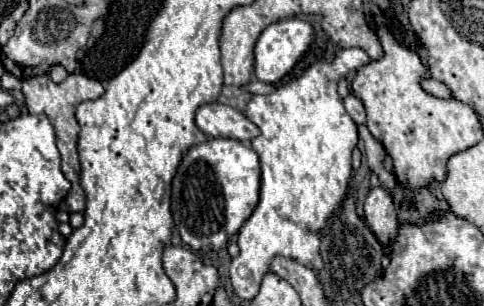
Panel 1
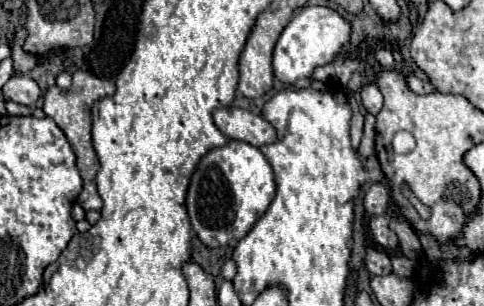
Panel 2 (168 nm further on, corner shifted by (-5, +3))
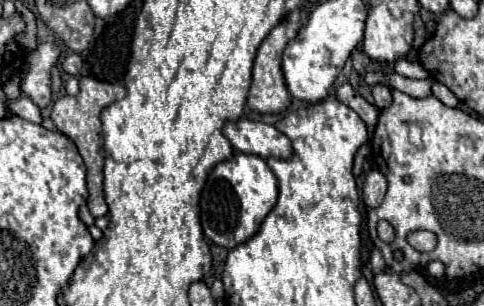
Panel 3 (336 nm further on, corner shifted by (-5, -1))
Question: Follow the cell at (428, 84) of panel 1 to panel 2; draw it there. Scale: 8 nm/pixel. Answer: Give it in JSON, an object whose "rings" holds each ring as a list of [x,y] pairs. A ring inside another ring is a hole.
{"rings":[[[414,73],[408,75],[408,87],[410,87],[414,93],[420,93],[420,95],[424,95],[424,93],[434,93],[434,91],[436,91],[436,87],[434,87],[430,81],[418,79]]]}

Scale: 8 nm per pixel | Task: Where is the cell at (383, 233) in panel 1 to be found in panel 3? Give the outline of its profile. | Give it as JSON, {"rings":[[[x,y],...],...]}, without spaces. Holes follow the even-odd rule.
{"rings":[[[378,169],[370,171],[364,179],[364,203],[368,207],[378,207],[386,197],[386,189],[388,189],[386,177]]]}

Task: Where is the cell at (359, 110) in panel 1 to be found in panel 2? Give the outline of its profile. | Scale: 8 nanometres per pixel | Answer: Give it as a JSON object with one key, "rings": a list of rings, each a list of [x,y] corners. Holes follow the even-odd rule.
{"rings":[[[364,85],[360,91],[360,99],[362,99],[362,107],[370,115],[378,115],[378,111],[382,107],[382,93],[374,85]]]}

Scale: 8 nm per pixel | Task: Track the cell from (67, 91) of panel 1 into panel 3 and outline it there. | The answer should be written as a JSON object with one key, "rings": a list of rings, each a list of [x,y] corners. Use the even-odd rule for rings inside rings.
{"rings":[[[82,77],[80,79],[80,93],[76,97],[70,97],[70,95],[64,95],[60,97],[54,105],[52,105],[52,121],[54,125],[66,135],[70,137],[84,163],[86,163],[86,169],[88,169],[88,175],[86,175],[86,183],[88,183],[88,207],[90,207],[90,213],[94,217],[104,217],[108,213],[108,205],[104,201],[104,191],[102,191],[102,181],[104,181],[104,157],[106,157],[106,151],[104,151],[104,141],[102,141],[102,123],[100,123],[100,113],[104,107],[108,107],[110,103],[122,99],[126,95],[126,87],[124,85],[118,85],[118,83],[102,83],[102,81],[96,81],[92,77]]]}

